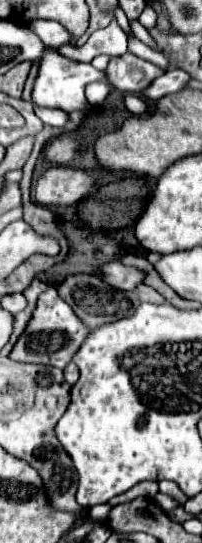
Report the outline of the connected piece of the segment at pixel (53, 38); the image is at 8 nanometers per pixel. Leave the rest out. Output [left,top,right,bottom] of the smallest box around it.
[28,21,70,47]

